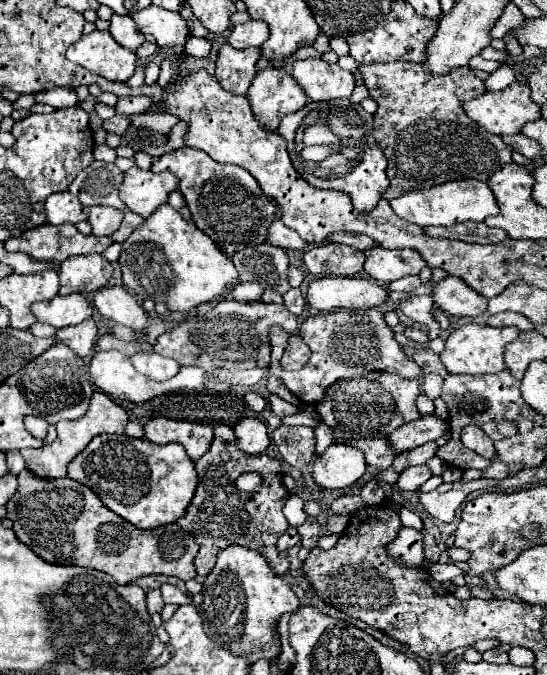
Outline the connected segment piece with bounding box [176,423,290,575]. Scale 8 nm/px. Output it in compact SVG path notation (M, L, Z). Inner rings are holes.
M218 423L214 425L214 441L212 447L194 463L196 465L196 473L198 473L198 487L196 493L192 497L192 503L188 505L186 513L176 521L184 531L192 533L196 543L200 545L200 551L194 559L196 565L196 573L198 575L208 575L216 563L216 555L218 551L222 551L228 545L242 545L248 549L256 549L260 553L264 553L264 557L268 559L268 563L272 565L272 569L278 575L284 575L286 569L290 567L288 559L282 559L276 551L276 541L280 539L280 535L286 533L286 529L290 527L282 507L286 505L290 491L284 487L282 483L282 465L278 459L260 453L260 455L244 455L244 451L240 451L236 447L236 437L234 431L224 425ZM222 453L230 453L228 461L222 461ZM244 471L256 471L262 475L262 487L256 493L244 493L236 487L236 477ZM260 507L264 509L264 521L260 521Z

